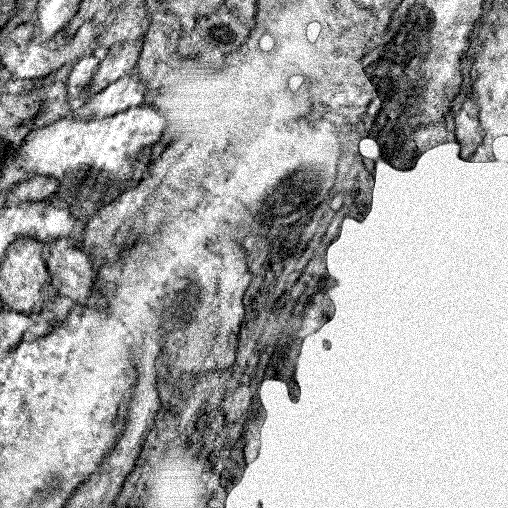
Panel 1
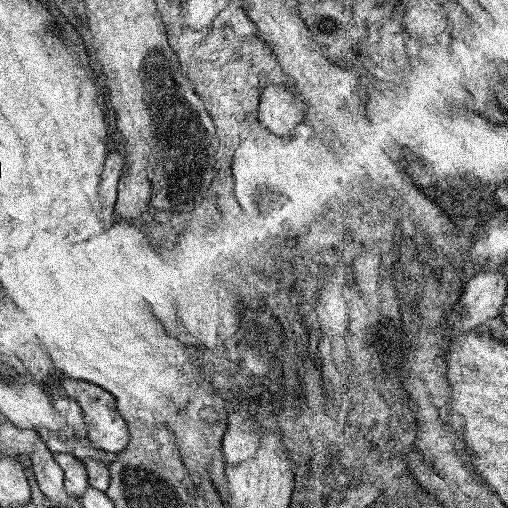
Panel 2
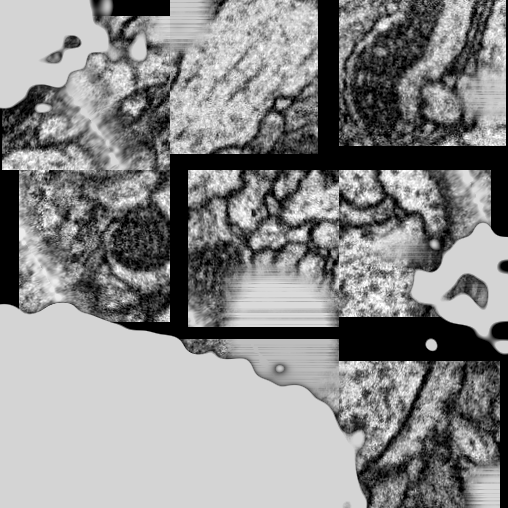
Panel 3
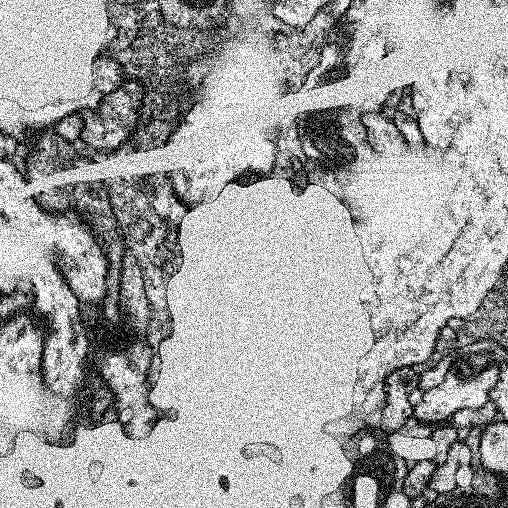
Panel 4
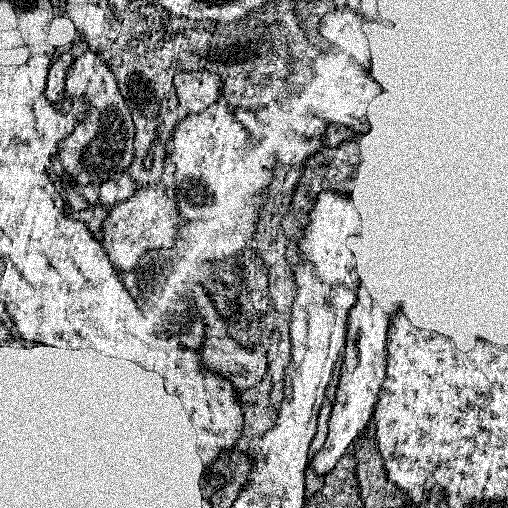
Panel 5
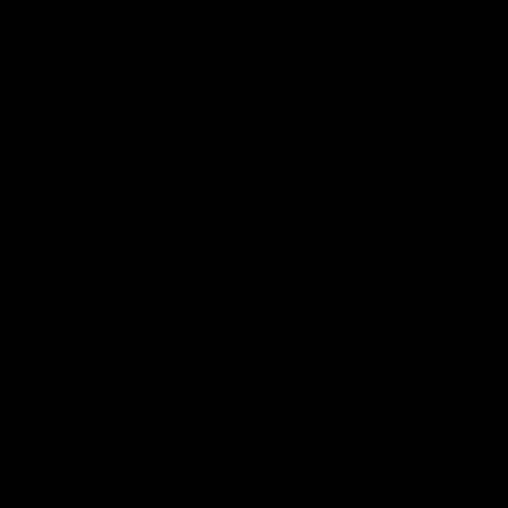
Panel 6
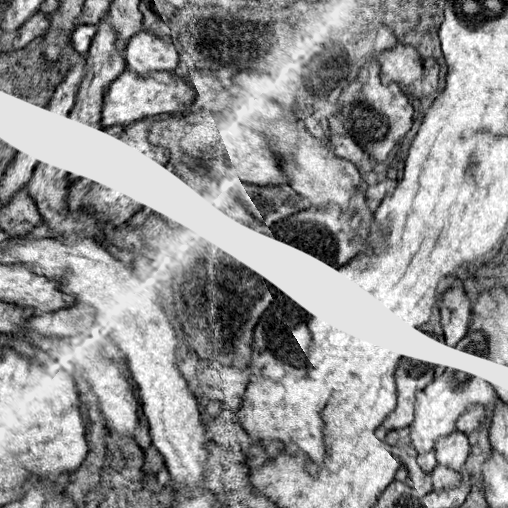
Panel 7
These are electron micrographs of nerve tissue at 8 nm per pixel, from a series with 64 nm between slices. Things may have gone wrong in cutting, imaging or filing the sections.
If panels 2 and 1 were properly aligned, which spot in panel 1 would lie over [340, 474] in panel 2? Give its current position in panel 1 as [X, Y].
[196, 431]

